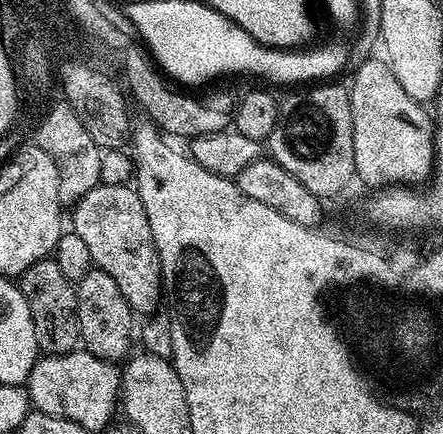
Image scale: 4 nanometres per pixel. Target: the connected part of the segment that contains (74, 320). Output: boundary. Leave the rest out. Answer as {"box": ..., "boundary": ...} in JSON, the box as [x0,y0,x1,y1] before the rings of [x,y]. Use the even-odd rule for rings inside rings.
{"box":[17,259,80,355],"boundary":[[[54,259],[33,263],[24,273],[19,274],[17,284],[29,303],[33,315],[33,327],[37,331],[37,343],[47,355],[72,353],[80,348],[79,304],[77,303],[76,282],[65,277]]]}

